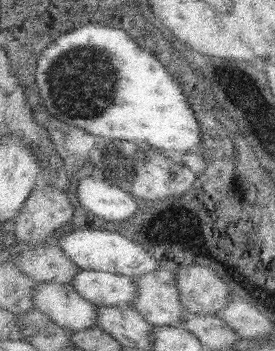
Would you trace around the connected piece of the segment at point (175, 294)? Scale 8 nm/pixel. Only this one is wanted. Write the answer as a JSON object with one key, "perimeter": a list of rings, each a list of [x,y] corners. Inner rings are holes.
{"perimeter":[[[157,271],[135,278],[138,295],[131,304],[155,326],[180,326],[188,310],[181,302],[178,287],[161,282]]]}

